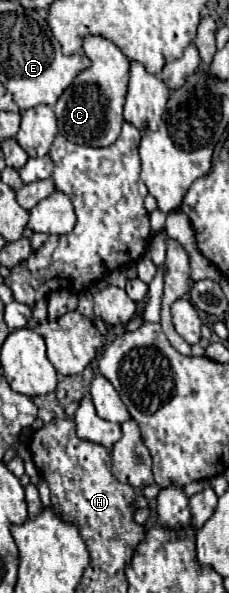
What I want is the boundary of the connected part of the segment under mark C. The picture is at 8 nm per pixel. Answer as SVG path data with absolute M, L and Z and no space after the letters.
M85 37L83 51L91 59L91 67L81 71L73 79L73 87L69 87L59 101L55 103L53 111L57 115L59 133L69 141L87 147L107 147L113 145L121 133L123 121L123 103L127 93L129 81L129 61L121 53L121 49L107 41L105 37Z

